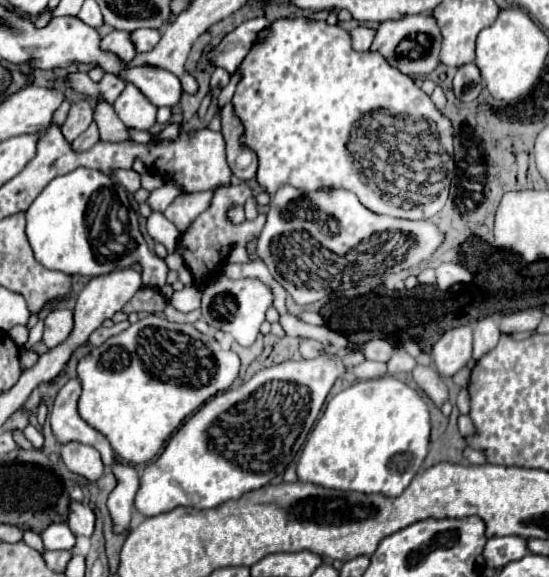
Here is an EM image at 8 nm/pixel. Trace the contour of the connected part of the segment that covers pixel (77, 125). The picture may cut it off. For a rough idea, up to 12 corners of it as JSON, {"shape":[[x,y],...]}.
{"shape":[[87,99],[71,105],[61,131],[75,141],[93,121]]}

